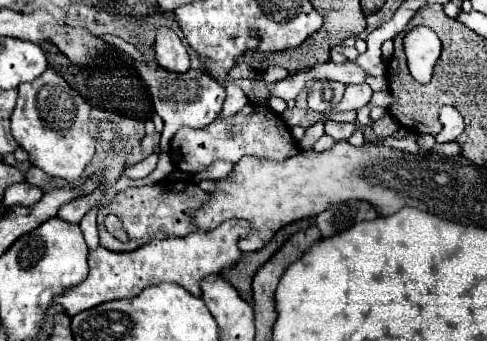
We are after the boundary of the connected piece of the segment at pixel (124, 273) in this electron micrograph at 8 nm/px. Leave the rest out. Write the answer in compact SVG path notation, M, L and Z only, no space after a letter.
M228 220L220 228L202 232L196 230L182 238L166 238L166 240L152 240L138 250L132 252L110 252L102 246L96 250L90 250L90 274L84 282L64 290L64 294L56 296L54 300L68 312L68 316L74 316L82 310L94 308L108 300L118 298L134 298L144 288L162 284L162 282L174 282L182 288L186 288L190 294L200 296L200 282L208 274L222 272L224 266L232 266L236 258L240 258L238 240L248 234L248 222L240 220Z

